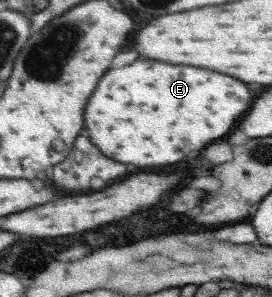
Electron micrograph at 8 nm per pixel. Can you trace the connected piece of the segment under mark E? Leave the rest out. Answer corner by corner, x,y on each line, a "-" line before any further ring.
140,59
108,71
98,81
84,109
84,127
102,155
126,165
162,167
182,161
192,151
200,151
228,133
250,103
252,93
234,77

